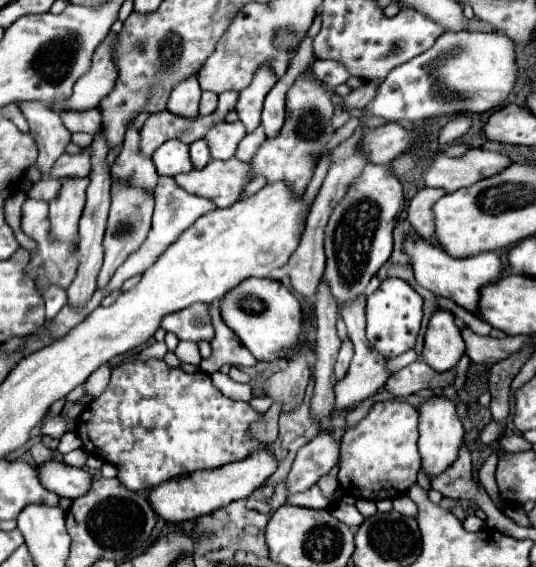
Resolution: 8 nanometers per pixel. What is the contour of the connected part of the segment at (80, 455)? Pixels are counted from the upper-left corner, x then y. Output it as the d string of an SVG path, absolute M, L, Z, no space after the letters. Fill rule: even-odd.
M75 449L75 451L71 451L71 453L67 453L65 457L63 457L63 461L67 463L67 465L77 465L77 467L85 467L85 465L79 465L79 463L87 463L87 451L85 449Z

